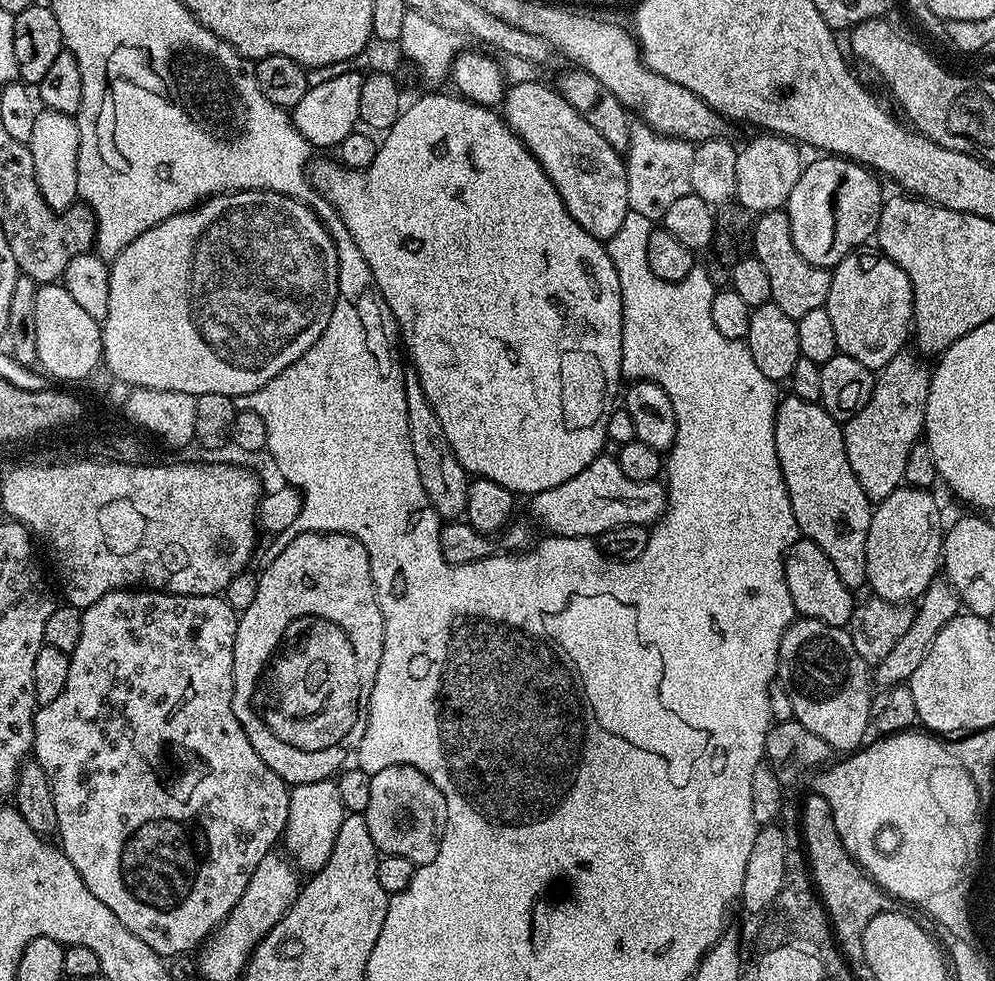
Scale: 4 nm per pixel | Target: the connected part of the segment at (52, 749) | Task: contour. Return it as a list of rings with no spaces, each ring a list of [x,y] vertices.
[[[118,588],[83,609],[80,617],[82,638],[78,638],[78,646],[74,646],[68,658],[70,674],[66,674],[66,687],[54,702],[41,704],[36,709],[32,752],[42,770],[46,770],[54,794],[59,843],[70,862],[74,862],[74,870],[82,874],[82,882],[90,886],[94,898],[114,910],[118,922],[122,922],[130,934],[142,938],[142,942],[158,955],[171,958],[203,945],[242,898],[250,883],[250,874],[258,870],[258,862],[281,843],[288,817],[290,788],[281,776],[266,766],[266,762],[262,762],[234,714],[234,638],[238,613],[224,601],[223,595],[173,596],[170,592]]]

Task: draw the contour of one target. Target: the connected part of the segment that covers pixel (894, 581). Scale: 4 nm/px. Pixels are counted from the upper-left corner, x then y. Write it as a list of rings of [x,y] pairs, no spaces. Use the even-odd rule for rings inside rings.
[[[901,486],[884,500],[879,501],[872,509],[870,530],[866,534],[866,584],[873,588],[875,595],[892,604],[907,605],[919,601],[924,591],[937,579],[938,569],[942,564],[945,521],[940,521],[940,504],[932,497],[933,493],[926,488]]]

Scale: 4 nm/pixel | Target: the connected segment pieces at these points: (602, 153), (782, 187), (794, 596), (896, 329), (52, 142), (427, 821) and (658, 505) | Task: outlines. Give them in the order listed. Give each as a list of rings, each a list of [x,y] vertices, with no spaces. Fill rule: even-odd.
[[[524,80],[513,88],[511,85],[504,94],[502,115],[512,133],[528,147],[534,158],[538,158],[550,182],[554,182],[554,190],[558,190],[566,210],[570,210],[570,218],[574,218],[586,234],[605,242],[609,240],[622,227],[622,222],[626,222],[629,212],[625,157],[616,152],[614,146],[610,146],[610,142],[606,142],[606,138],[602,138],[602,134],[598,134],[598,130],[594,130],[594,126],[590,126],[590,122],[586,122],[586,118],[582,118],[582,114],[578,114],[555,87],[547,88],[532,80]]]
[[[756,134],[745,148],[736,153],[738,158],[735,203],[754,214],[774,212],[783,209],[790,198],[790,190],[794,190],[794,182],[798,182],[802,171],[801,149],[793,141],[775,134]]]
[[[801,538],[794,542],[794,546],[790,546],[790,550],[784,556],[784,573],[790,598],[801,617],[826,622],[826,626],[835,628],[847,625],[854,607],[853,589],[848,588],[846,582],[842,582],[842,578],[838,578],[838,570],[830,566],[830,558],[822,554],[822,550],[813,540]]]
[[[857,250],[852,252],[831,269],[832,281],[828,295],[827,310],[830,322],[834,325],[834,338],[838,338],[838,349],[843,355],[858,358],[862,366],[873,370],[884,368],[909,343],[912,323],[912,287],[910,278],[890,258],[886,258],[879,250]]]
[[[41,110],[38,114],[38,122],[34,122],[34,134],[30,138],[28,148],[34,158],[34,174],[38,182],[38,190],[46,206],[50,206],[55,212],[65,212],[78,200],[76,191],[80,131],[75,119],[66,113]]]
[[[405,764],[386,766],[386,770],[371,773],[371,777],[370,802],[362,815],[366,818],[370,838],[374,838],[377,853],[406,858],[414,866],[434,862],[438,846],[442,846],[442,834],[446,830],[446,798],[442,798],[442,790],[438,790],[438,786],[434,786],[434,782],[430,782],[422,770]]]
[[[601,454],[582,470],[582,474],[574,474],[570,482],[562,482],[562,486],[554,486],[550,490],[542,490],[531,497],[532,516],[545,528],[545,533],[554,536],[586,536],[598,538],[602,533],[622,526],[652,526],[659,521],[668,507],[668,493],[663,483],[634,482],[634,478],[626,478],[622,474],[622,466],[618,466],[615,455]]]

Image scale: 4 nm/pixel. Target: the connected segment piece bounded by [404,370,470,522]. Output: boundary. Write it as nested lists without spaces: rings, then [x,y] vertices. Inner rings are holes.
[[[405,371],[404,389],[406,390],[410,442],[414,450],[414,462],[418,462],[418,474],[422,478],[422,486],[434,510],[440,515],[441,521],[451,522],[464,516],[464,507],[468,501],[470,473],[458,462],[454,450],[449,446],[442,430],[442,422],[438,422],[438,414],[434,414],[422,390],[422,382],[416,376],[415,371]]]

